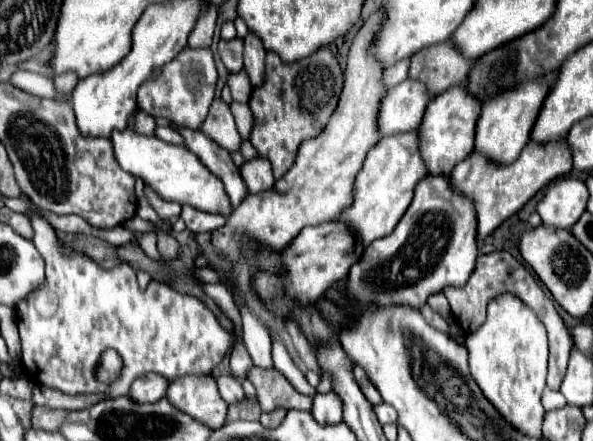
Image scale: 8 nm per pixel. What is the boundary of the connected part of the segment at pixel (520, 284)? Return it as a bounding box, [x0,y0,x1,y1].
[442,252,572,390]

